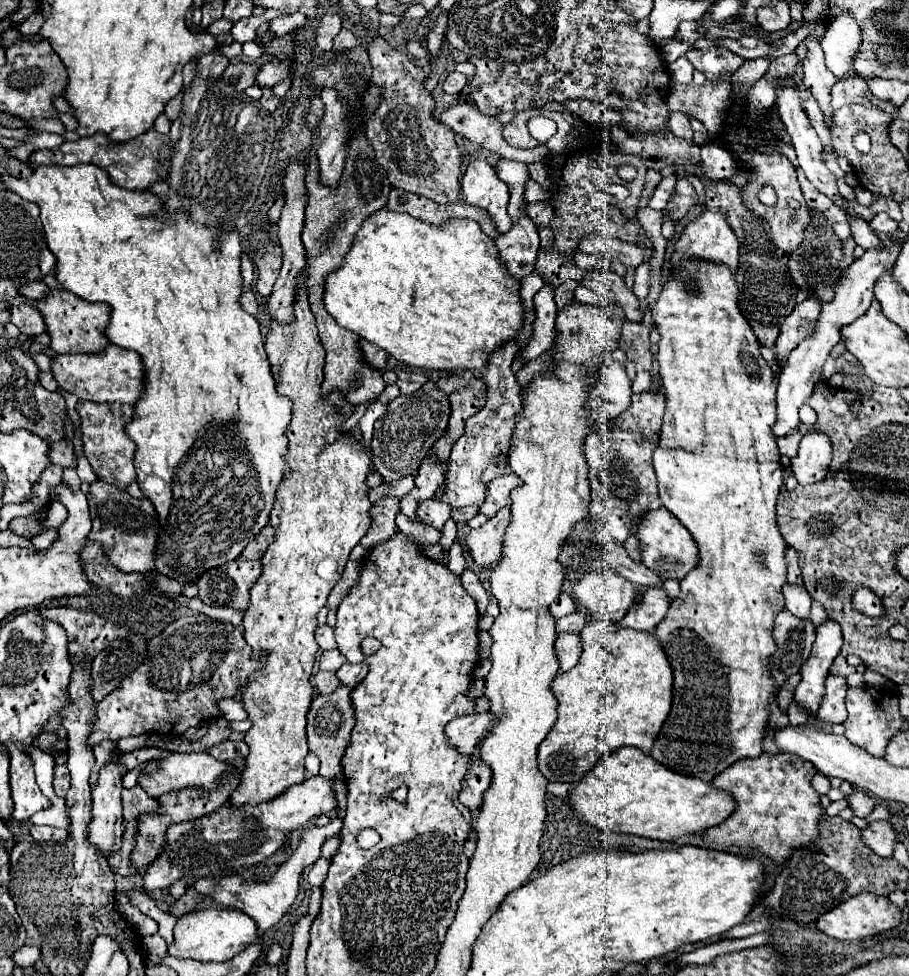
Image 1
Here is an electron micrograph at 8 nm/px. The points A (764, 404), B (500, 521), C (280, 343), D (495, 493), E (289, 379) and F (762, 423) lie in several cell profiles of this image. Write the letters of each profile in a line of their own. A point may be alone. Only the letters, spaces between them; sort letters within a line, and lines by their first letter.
A F
B
C E
D

